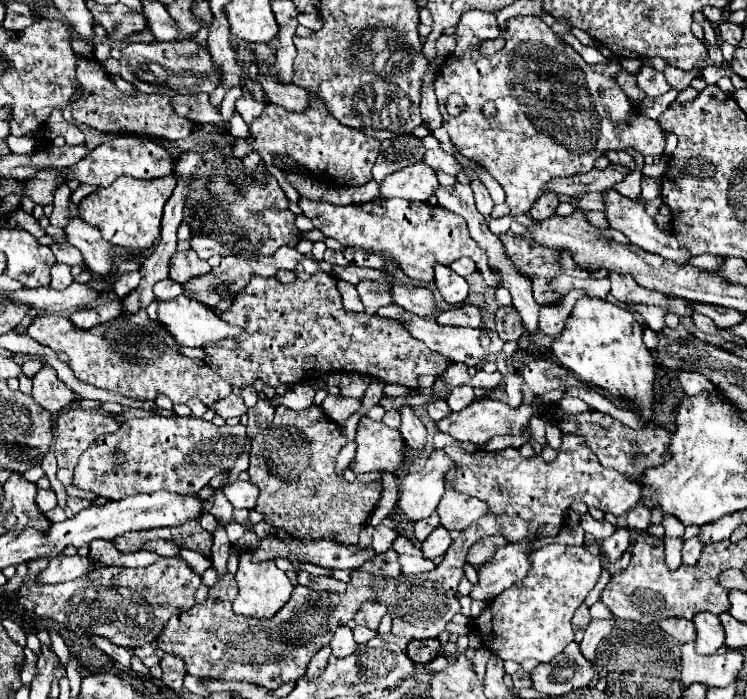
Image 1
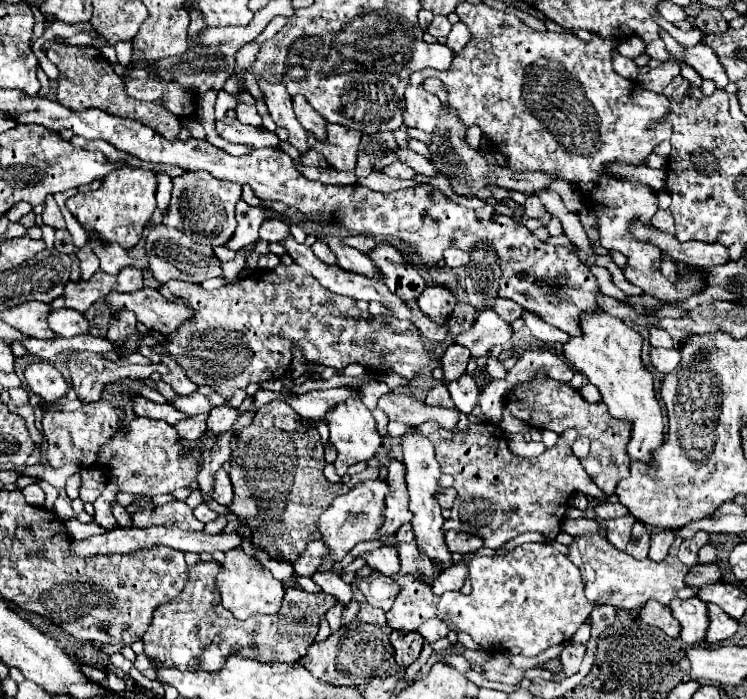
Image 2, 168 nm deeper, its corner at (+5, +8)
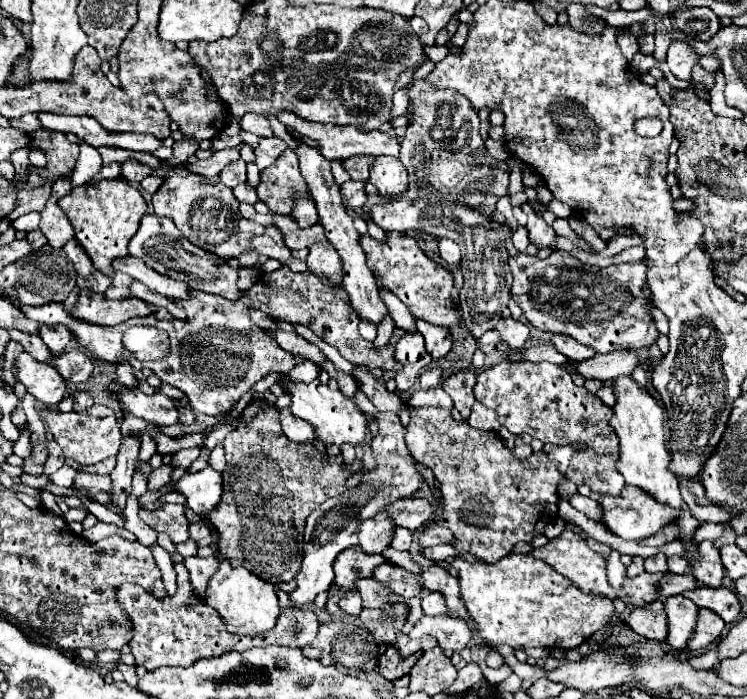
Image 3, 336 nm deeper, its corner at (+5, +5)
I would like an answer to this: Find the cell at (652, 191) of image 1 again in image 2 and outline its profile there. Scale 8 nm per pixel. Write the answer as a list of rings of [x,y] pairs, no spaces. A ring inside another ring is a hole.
[[[632,224],[632,234],[640,240],[648,240],[656,244],[660,250],[668,252],[680,264],[694,264],[700,268],[714,268],[728,262],[728,248],[722,244],[704,244],[704,242],[678,242],[676,236],[670,236],[654,226]]]

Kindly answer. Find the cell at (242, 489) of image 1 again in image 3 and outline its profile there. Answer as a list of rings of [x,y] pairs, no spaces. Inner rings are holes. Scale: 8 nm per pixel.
[[[206,467],[194,475],[184,475],[176,489],[188,497],[188,507],[198,515],[208,515],[222,499],[222,473]]]

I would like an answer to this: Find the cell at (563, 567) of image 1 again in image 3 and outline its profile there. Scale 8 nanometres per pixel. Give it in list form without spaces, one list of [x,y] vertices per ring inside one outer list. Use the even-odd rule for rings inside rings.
[[[510,553],[498,563],[466,563],[462,559],[454,559],[452,563],[460,577],[460,593],[466,605],[466,611],[470,619],[480,627],[480,637],[490,643],[492,647],[496,645],[508,645],[512,649],[576,649],[592,637],[592,633],[600,627],[606,625],[606,621],[614,613],[614,605],[610,599],[604,597],[592,597],[584,595],[572,581],[566,577],[558,575],[554,567],[550,567],[544,561],[536,561],[528,553]]]

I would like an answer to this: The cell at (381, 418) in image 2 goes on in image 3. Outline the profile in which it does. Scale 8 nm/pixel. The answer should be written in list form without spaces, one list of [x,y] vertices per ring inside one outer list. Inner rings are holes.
[[[380,511],[360,525],[358,545],[364,553],[382,553],[390,545],[396,527],[398,525],[392,521],[392,515],[388,515],[388,511]]]

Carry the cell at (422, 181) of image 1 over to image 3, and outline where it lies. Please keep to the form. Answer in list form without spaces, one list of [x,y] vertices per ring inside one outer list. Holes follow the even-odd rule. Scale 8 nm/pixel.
[[[376,157],[368,181],[386,195],[400,193],[408,187],[408,175],[404,171],[404,165],[396,157]]]

